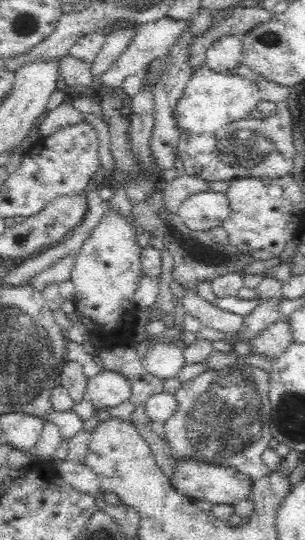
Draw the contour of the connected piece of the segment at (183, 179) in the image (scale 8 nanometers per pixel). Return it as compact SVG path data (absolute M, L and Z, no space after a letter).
M180 173L172 181L163 183L161 189L166 209L178 214L179 207L185 199L199 192L208 191L210 188L209 181L195 175Z

